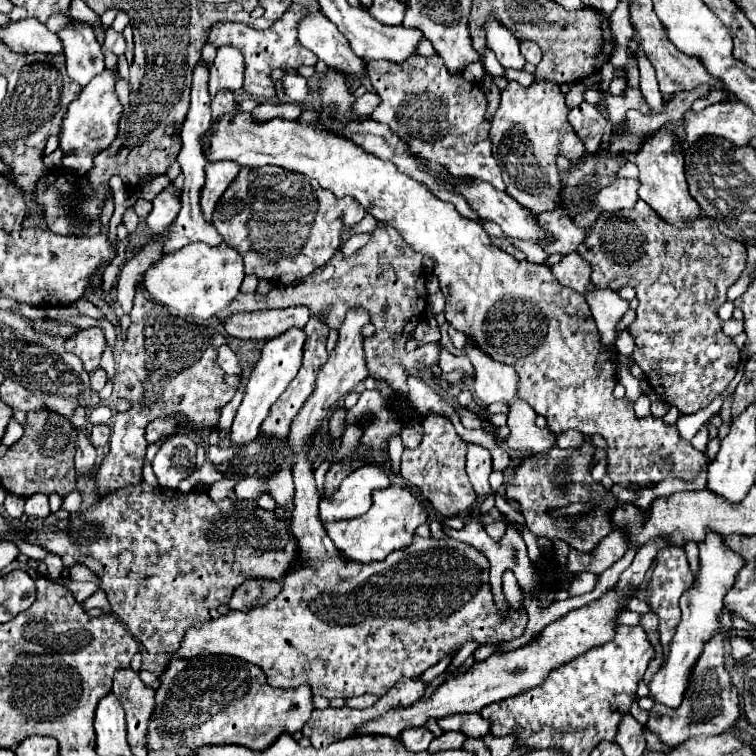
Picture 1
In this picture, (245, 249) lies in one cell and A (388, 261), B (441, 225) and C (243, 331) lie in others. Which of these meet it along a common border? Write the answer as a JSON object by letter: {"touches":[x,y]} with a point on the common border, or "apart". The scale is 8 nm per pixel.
{"A":{"touches":[310,273]},"B":{"touches":[313,179]},"C":"apart"}

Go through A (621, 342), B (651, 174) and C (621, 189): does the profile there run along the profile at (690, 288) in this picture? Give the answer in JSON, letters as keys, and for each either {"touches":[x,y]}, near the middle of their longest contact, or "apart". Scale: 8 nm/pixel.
{"A":{"touches":[633,340]},"B":{"touches":[664,219]},"C":{"touches":[619,209]}}

